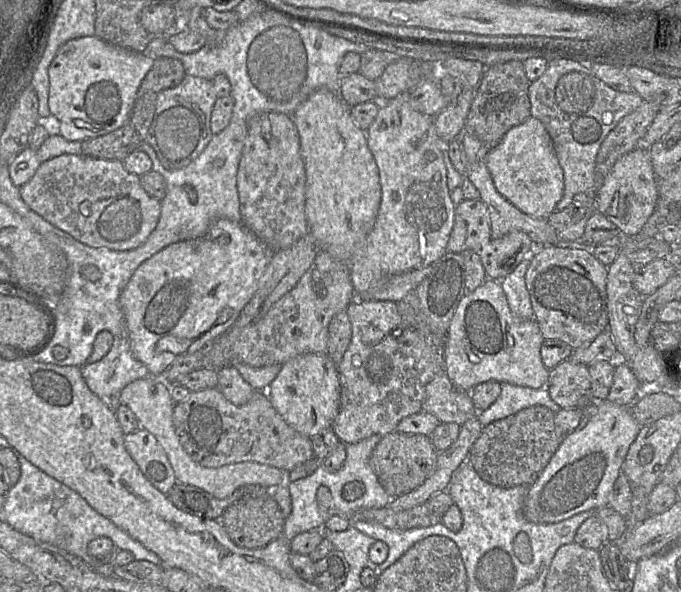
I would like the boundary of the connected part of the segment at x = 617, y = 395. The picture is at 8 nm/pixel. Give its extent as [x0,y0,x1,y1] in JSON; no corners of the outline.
[607,362,641,406]

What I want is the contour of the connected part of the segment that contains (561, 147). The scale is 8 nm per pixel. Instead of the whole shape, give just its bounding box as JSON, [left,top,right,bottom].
[528,58,643,211]

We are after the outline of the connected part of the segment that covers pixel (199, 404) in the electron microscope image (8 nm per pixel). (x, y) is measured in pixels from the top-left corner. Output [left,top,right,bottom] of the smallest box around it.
[173,387,314,472]

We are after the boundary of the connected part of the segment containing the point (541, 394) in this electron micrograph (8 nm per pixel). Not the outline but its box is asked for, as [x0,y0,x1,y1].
[477,382,562,424]

